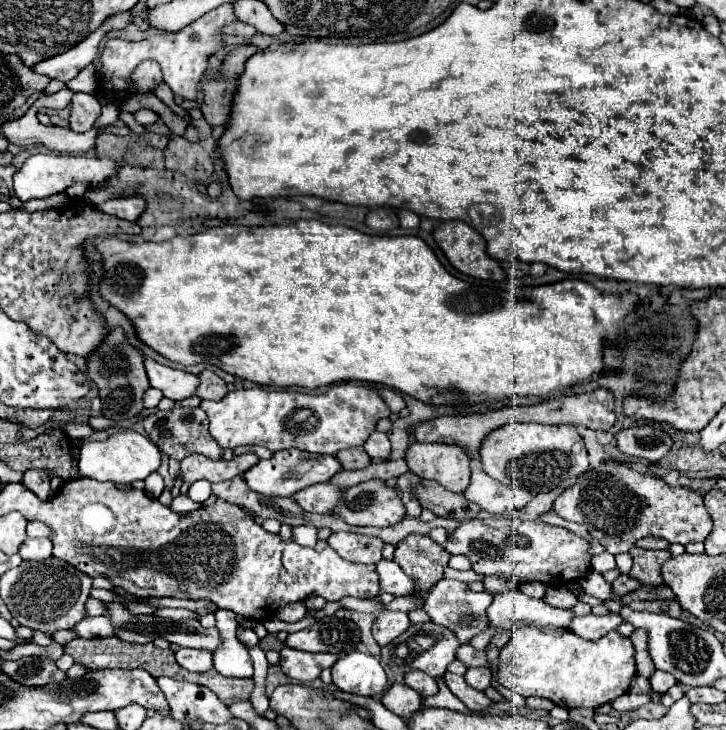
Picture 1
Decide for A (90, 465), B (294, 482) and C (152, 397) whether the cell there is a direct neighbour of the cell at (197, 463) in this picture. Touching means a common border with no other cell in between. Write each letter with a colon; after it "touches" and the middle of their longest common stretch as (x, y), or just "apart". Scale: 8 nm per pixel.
A: apart
B: touches (252, 467)
C: apart

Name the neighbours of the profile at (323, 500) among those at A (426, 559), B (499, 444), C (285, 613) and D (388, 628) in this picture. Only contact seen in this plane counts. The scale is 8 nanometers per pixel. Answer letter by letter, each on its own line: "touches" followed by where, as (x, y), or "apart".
A: apart
B: apart
C: apart
D: apart

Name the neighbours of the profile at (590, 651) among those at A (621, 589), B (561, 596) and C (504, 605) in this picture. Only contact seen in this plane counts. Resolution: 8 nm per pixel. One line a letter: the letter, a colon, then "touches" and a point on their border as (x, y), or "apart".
A: apart
B: apart
C: touches (541, 627)

